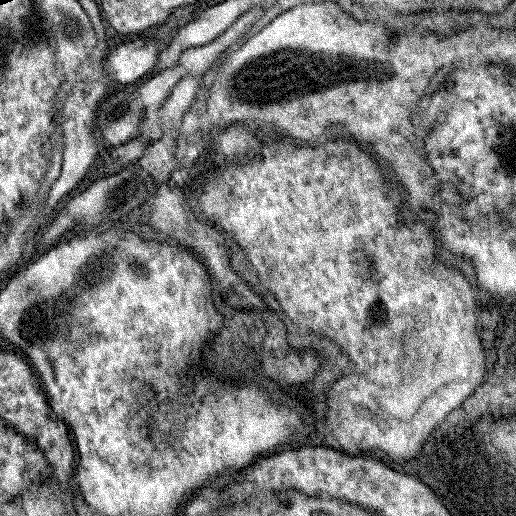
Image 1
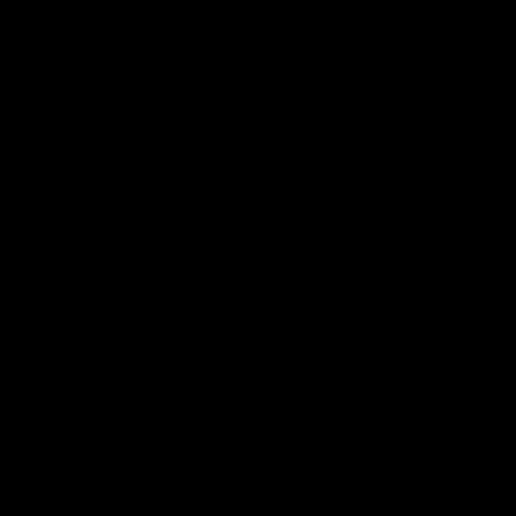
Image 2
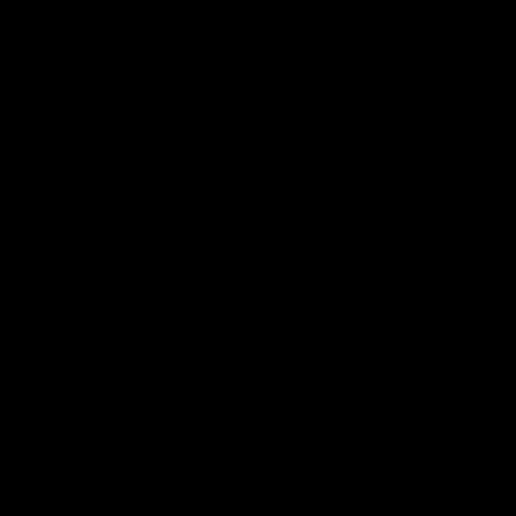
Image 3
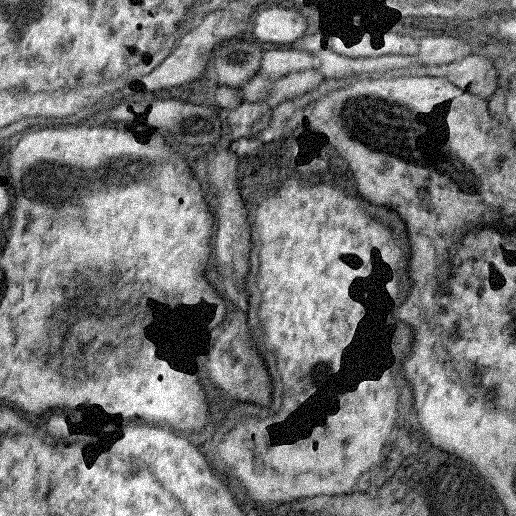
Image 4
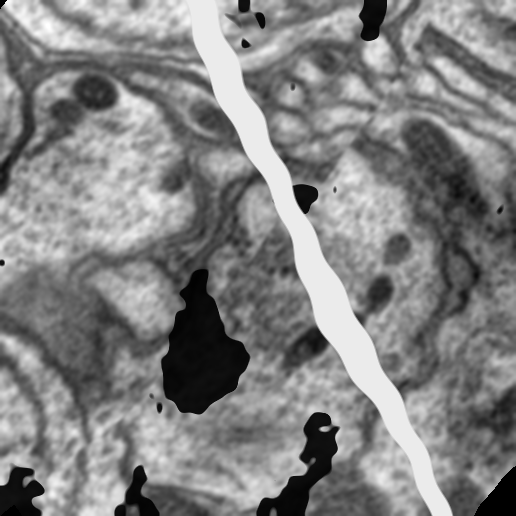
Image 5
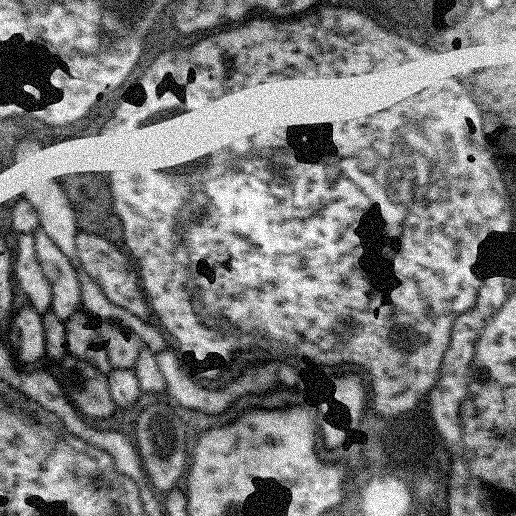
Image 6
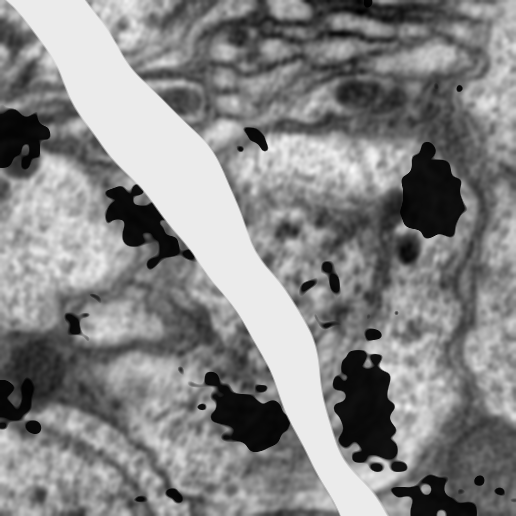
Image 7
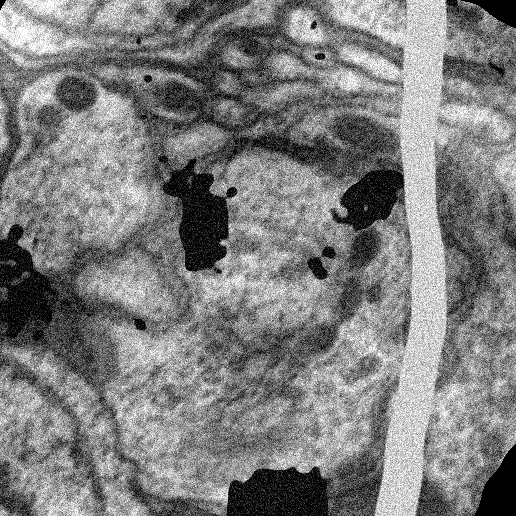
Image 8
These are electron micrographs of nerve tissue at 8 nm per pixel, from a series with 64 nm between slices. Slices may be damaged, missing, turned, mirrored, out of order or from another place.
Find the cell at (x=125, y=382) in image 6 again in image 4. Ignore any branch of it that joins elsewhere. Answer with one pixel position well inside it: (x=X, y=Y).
(x=228, y=98)

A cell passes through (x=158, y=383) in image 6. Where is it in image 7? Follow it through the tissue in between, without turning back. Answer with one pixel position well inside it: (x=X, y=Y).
(x=231, y=104)

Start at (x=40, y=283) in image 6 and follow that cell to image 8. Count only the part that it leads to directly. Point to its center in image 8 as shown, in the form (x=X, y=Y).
(x=385, y=69)

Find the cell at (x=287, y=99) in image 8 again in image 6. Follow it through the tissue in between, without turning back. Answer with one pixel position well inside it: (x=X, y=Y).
(x=123, y=351)

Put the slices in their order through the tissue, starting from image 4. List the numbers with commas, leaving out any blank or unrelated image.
4, 1, 5, 8, 7, 6

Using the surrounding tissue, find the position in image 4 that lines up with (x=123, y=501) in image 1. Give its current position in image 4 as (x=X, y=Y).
(x=5, y=372)

